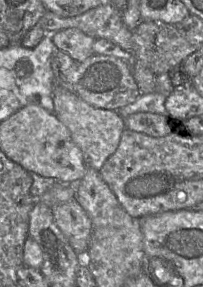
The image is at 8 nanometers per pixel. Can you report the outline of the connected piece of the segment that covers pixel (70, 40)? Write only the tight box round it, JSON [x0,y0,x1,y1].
[51,28,95,64]

